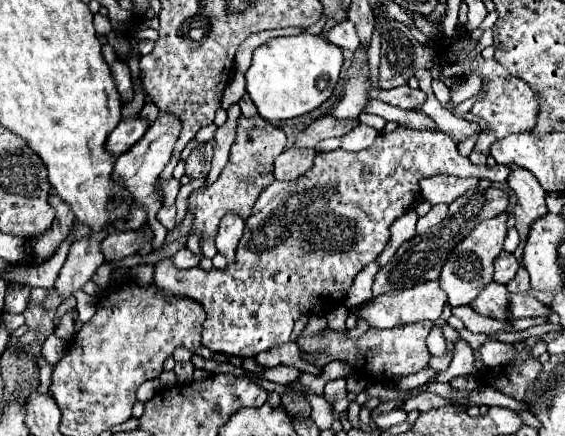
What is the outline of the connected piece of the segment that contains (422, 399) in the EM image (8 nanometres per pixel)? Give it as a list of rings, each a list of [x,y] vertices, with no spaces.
[[[421,392],[419,395],[409,398],[409,400],[406,400],[405,404],[403,404],[403,409],[407,413],[415,409],[418,409],[421,412],[426,412],[433,408],[438,408],[439,406],[447,404],[452,403],[435,393]]]

